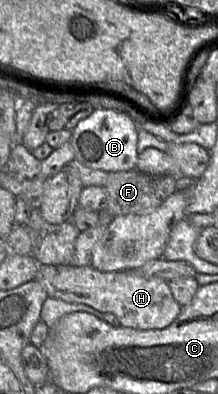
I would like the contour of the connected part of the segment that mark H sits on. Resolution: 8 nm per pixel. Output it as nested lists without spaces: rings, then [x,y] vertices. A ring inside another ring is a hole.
[[[40,265],[35,280],[44,286],[49,298],[52,297],[52,283],[59,283],[60,287],[66,286],[66,291],[74,291],[78,297],[75,303],[88,305],[102,313],[111,313],[118,318],[121,326],[136,330],[164,329],[175,321],[182,308],[173,297],[168,281],[144,276],[137,269],[104,273],[91,266]]]

